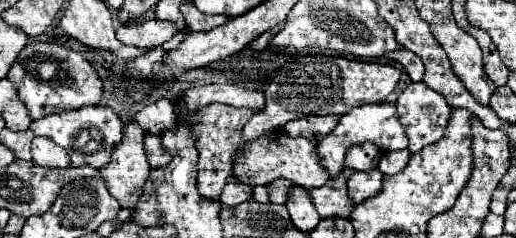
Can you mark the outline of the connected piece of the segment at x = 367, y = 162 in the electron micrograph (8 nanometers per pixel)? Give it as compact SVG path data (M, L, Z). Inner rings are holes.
M361 143L361 147L353 147L353 151L349 151L349 155L345 157L345 167L351 167L355 171L369 171L377 167L379 157L381 151L377 151L373 143Z

